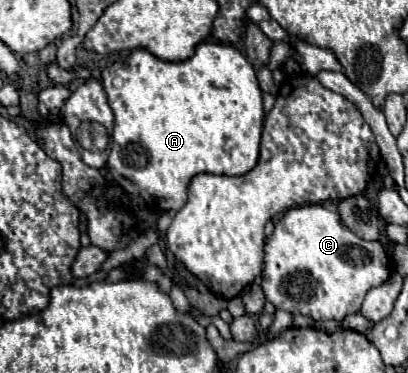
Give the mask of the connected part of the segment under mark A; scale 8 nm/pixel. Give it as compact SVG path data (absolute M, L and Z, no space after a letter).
M201 42L195 54L183 62L165 62L149 50L137 48L125 60L109 66L101 78L107 102L115 116L115 146L111 148L107 170L117 184L127 192L143 196L149 206L181 210L187 202L189 182L193 176L203 172L241 176L255 168L265 120L263 92L253 66L237 48L219 42Z

